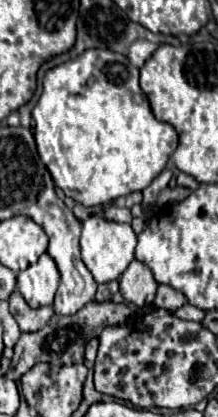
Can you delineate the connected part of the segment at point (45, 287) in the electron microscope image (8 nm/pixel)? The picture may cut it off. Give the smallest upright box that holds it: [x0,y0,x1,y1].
[17,254,59,308]

